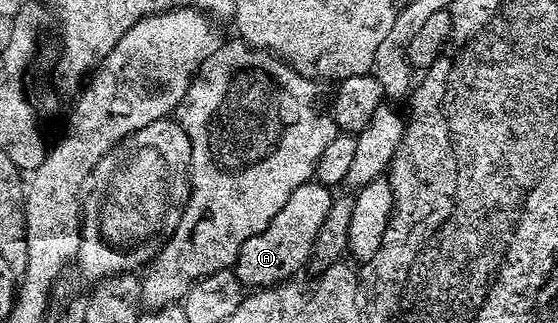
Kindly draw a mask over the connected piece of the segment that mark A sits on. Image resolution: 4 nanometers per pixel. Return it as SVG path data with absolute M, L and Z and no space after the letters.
M318 180L305 181L296 191L292 191L292 199L280 207L276 219L268 223L260 235L252 235L248 243L240 251L236 262L236 272L243 286L251 290L270 289L273 285L281 285L293 278L294 273L310 260L310 252L314 249L316 237L320 235L320 227L328 216L334 197L329 185L321 185Z

